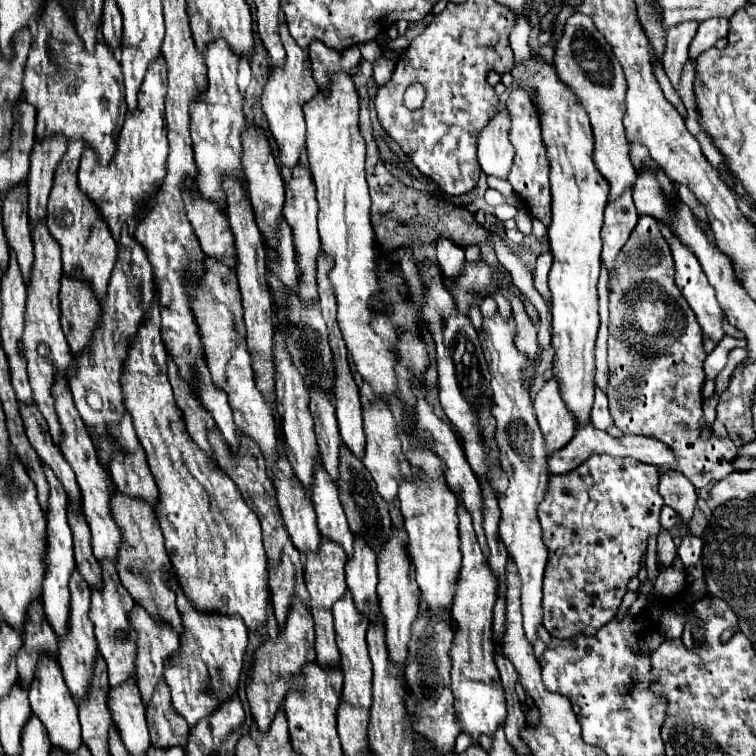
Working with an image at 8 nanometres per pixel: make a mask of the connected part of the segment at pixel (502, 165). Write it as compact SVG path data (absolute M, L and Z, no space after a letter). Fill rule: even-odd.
M500 109L492 121L482 129L478 137L478 163L486 175L504 177L510 173L514 149L508 141L510 117L506 109Z

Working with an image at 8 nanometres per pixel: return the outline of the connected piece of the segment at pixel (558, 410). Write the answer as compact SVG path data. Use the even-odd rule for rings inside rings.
M556 379L544 383L544 387L534 397L534 411L538 415L538 425L546 439L548 453L562 449L576 433L576 417L568 413L560 397Z

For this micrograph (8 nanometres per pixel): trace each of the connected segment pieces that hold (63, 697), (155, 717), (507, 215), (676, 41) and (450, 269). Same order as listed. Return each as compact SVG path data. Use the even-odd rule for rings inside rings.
M44 657L44 661L36 665L36 681L32 681L30 705L32 705L32 711L44 723L48 737L56 749L72 753L80 747L82 739L80 739L80 723L78 723L78 705L76 701L72 701L72 695L64 685L64 677L60 673L58 661L52 661L52 657Z
M160 681L160 685L156 685L156 693L152 695L150 703L146 705L146 721L148 721L152 745L156 745L156 747L182 745L182 747L186 747L190 727L172 709L166 681Z
M502 203L498 207L494 207L494 215L500 219L500 221L508 221L508 219L514 219L516 215L516 207L514 205L508 205L508 203Z
M684 21L680 25L674 25L668 31L668 39L666 39L668 43L666 43L666 51L664 51L662 63L664 63L666 75L670 77L674 87L678 87L678 83L680 83L682 65L688 59L688 45L694 39L696 29L698 29L696 21L688 21L688 23Z
M440 239L436 243L436 257L442 273L446 275L448 281L456 281L460 273L464 273L464 251L454 245L450 239Z

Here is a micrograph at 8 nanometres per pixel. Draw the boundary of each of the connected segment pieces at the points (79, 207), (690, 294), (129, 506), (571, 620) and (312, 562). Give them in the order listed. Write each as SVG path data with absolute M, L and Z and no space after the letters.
M68 141L68 149L56 169L54 187L52 187L52 193L48 199L46 223L48 223L52 237L62 247L64 273L78 275L84 281L88 281L92 285L96 297L102 299L106 293L110 273L116 263L118 245L116 245L112 233L108 233L108 225L104 225L104 221L100 221L100 213L96 213L96 205L92 205L92 201L88 201L88 197L84 197L84 193L80 193L77 172L82 151L84 151L82 141Z
M658 221L658 225L660 225L660 231L662 231L664 239L668 241L670 251L672 251L672 257L674 257L676 285L678 285L680 293L684 295L684 299L688 301L688 305L690 305L692 311L696 313L698 323L700 323L704 335L710 337L710 339L714 339L714 341L722 341L722 337L724 337L724 329L722 329L722 309L720 309L718 301L716 301L716 293L714 293L712 285L708 283L708 279L706 279L706 275L704 275L700 263L696 261L696 255L692 255L692 251L690 251L690 249L688 249L688 247L686 247L674 233L672 233L672 229L670 229L666 223Z
M116 491L112 499L112 517L120 525L120 533L124 533L124 541L120 543L120 553L116 557L116 569L122 585L138 601L152 617L158 621L168 621L172 627L182 633L180 613L176 611L176 595L166 587L166 575L174 575L168 553L164 549L162 529L152 513L152 507L146 501L136 501L136 497L122 497L124 493Z
M594 455L564 475L552 475L548 493L538 507L542 525L542 537L548 547L548 565L544 573L544 597L542 597L542 625L552 637L570 639L576 633L596 633L602 625L612 621L618 613L622 597L628 589L628 581L638 575L640 557L650 535L660 533L660 509L664 501L658 493L656 467L644 465L636 459Z
M320 541L320 553L304 553L306 565L304 565L304 581L310 593L310 611L314 617L314 631L316 631L316 659L324 669L332 669L336 663L340 663L340 653L334 641L334 619L332 619L332 603L338 601L346 593L346 579L344 579L344 567L346 567L346 553L340 549L340 545L332 541Z

